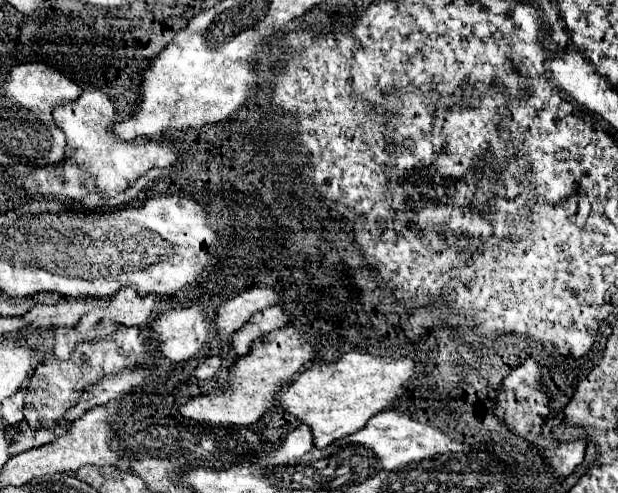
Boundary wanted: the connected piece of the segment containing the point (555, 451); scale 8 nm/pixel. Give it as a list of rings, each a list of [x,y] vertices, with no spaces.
[[[573,439],[573,441],[551,441],[551,447],[543,447],[543,453],[547,457],[547,463],[555,469],[557,477],[567,477],[585,457],[587,441],[585,439]]]

